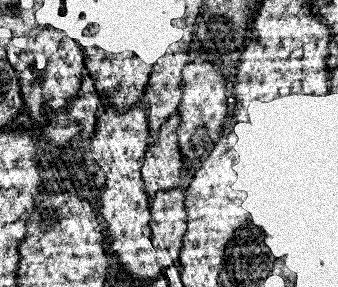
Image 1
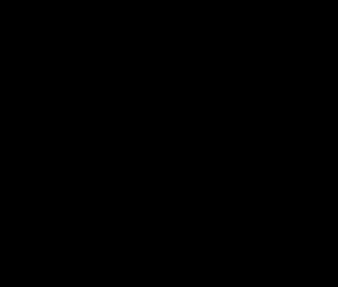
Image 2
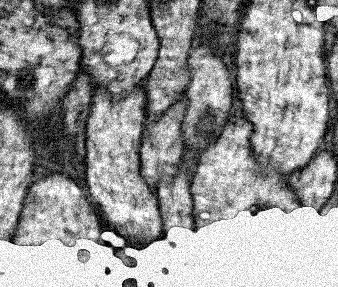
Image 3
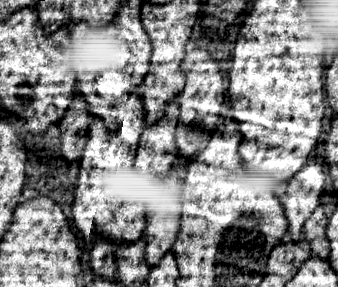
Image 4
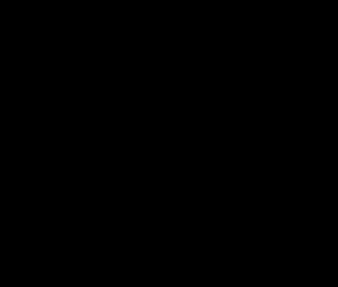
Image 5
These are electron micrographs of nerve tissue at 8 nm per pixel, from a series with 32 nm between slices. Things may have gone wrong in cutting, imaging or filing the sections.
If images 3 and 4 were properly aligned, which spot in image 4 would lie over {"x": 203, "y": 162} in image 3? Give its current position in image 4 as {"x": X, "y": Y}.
{"x": 193, "y": 173}

